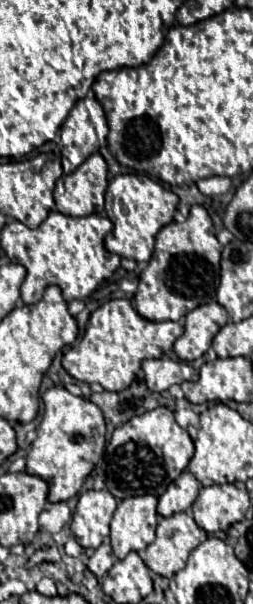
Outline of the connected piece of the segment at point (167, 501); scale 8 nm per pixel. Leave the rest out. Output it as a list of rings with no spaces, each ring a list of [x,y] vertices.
[[[183,471],[173,483],[169,483],[167,491],[159,497],[157,513],[163,517],[169,517],[173,513],[187,511],[197,499],[199,489],[201,489],[199,481],[189,471]]]

